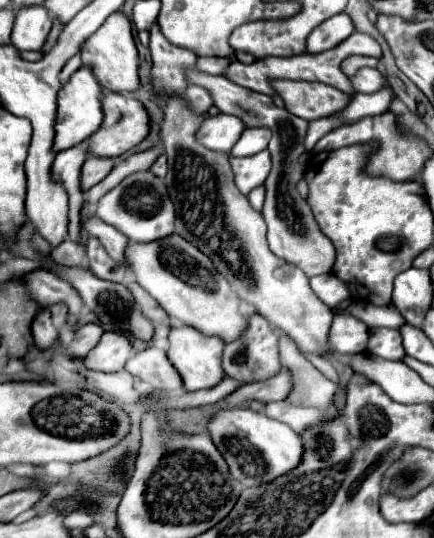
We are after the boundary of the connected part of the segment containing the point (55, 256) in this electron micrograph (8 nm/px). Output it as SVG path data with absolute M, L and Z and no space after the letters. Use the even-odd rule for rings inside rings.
M81 226L81 234L79 234L77 242L63 242L51 252L53 262L64 266L81 265L86 258L85 244L87 244L87 238L89 238L89 234Z

